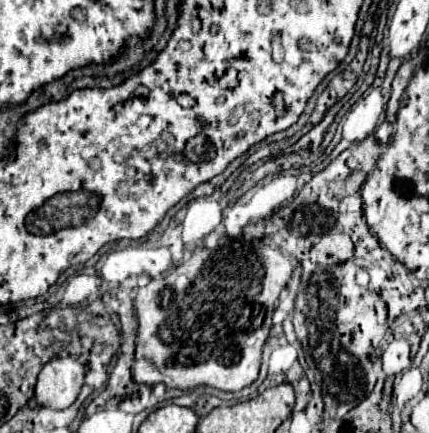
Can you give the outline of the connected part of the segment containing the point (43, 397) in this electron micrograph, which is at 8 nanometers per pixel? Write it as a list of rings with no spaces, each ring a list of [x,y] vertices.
[[[71,355],[49,360],[35,384],[37,402],[55,410],[69,408],[84,385],[85,372],[87,368]]]

